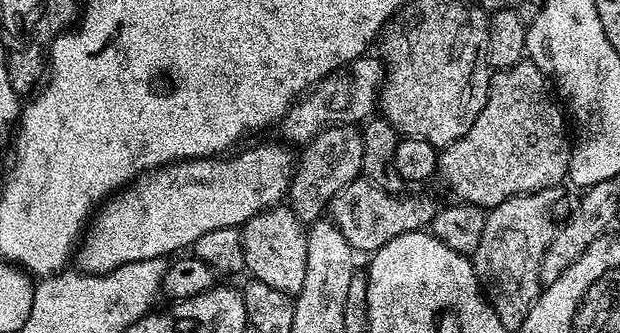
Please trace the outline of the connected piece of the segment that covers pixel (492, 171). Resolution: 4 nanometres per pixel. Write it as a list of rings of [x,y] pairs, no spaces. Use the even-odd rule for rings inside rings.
[[[530,59],[492,72],[487,102],[473,127],[452,145],[442,146],[438,180],[447,184],[456,202],[479,205],[488,211],[518,193],[562,186],[568,180],[573,148],[563,117],[565,121],[564,110],[553,96],[547,78]]]

